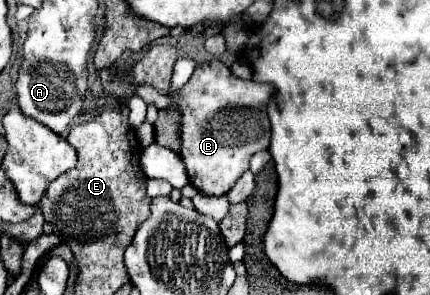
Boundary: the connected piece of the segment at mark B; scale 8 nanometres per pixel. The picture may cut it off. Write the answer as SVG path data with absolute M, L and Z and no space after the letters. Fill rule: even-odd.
M210 61L196 67L190 81L178 89L170 91L170 107L180 113L180 157L186 165L190 185L196 187L204 195L226 195L236 179L248 171L250 157L256 151L268 149L270 145L270 121L266 115L266 105L272 95L272 85L256 83L256 81L242 81L238 79L222 61Z

